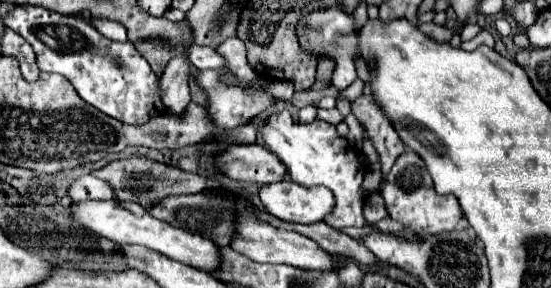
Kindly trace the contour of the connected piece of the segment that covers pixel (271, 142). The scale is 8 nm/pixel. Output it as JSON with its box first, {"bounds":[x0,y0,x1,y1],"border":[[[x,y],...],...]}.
{"bounds":[260,109,367,229],"border":[[[282,109],[280,113],[274,113],[260,125],[260,133],[264,139],[266,149],[270,149],[288,169],[288,177],[300,185],[324,185],[328,187],[336,197],[336,207],[332,211],[334,217],[324,217],[324,221],[336,229],[346,227],[364,227],[364,215],[360,201],[360,185],[364,171],[367,171],[362,160],[358,160],[358,151],[348,145],[346,139],[340,139],[336,135],[336,127],[316,119],[310,125],[298,123],[292,119],[290,111]]]}

